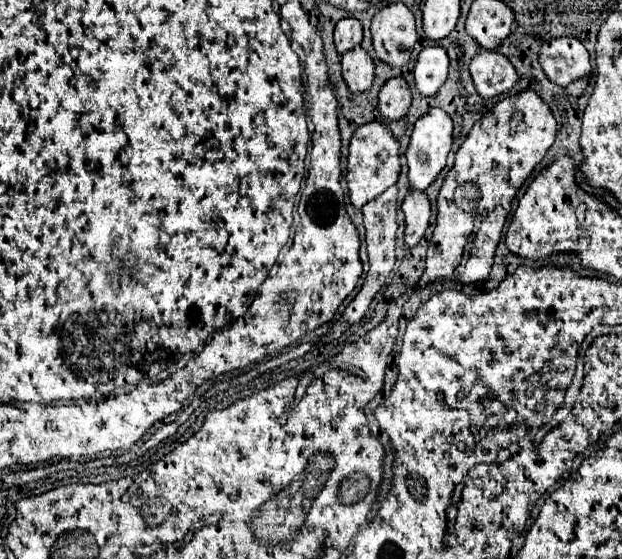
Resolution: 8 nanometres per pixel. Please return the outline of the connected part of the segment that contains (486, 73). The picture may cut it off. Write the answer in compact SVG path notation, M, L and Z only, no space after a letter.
M479 51L469 63L469 73L477 93L485 99L507 93L519 81L513 65L499 51Z

